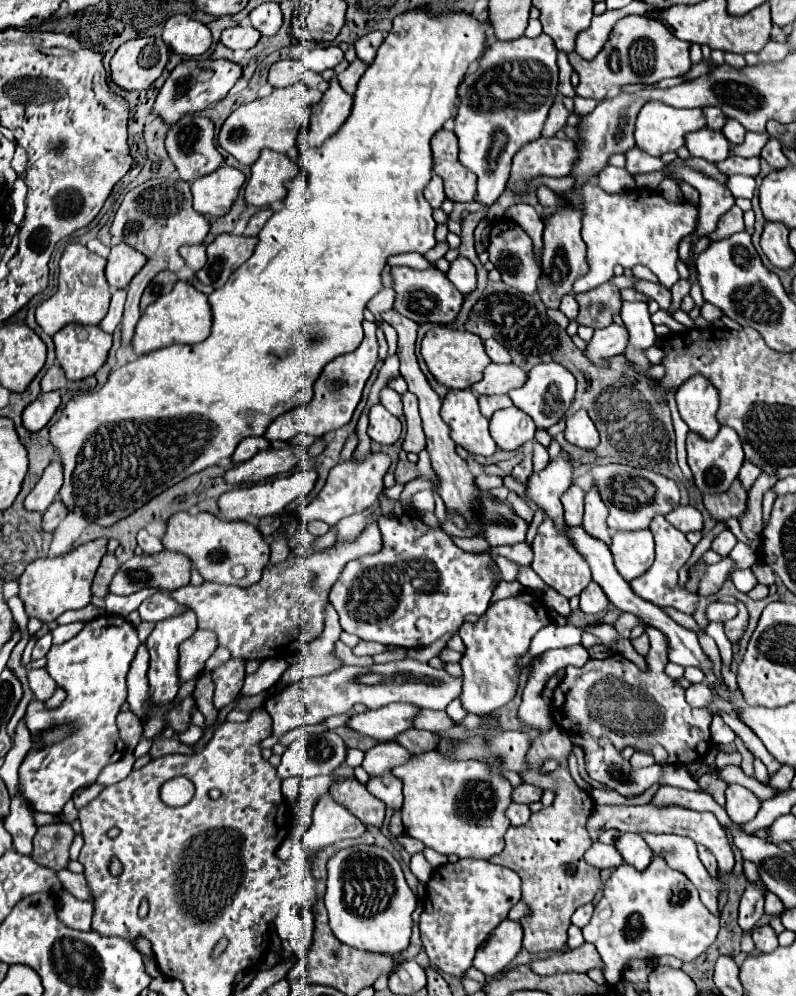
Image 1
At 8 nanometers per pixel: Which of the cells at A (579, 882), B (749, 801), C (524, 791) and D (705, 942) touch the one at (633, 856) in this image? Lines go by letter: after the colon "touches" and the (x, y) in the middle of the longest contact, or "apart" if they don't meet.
A: apart
B: apart
C: apart
D: touches (636, 867)

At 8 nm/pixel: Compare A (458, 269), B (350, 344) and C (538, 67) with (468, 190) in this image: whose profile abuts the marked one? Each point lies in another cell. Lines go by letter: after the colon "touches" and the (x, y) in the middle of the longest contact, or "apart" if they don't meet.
A: apart
B: touches (431, 149)
C: touches (465, 165)

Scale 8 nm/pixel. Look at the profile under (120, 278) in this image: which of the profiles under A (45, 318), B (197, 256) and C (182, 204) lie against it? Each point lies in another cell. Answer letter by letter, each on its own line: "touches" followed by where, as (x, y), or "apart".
A: touches (106, 277)
B: apart
C: touches (137, 251)

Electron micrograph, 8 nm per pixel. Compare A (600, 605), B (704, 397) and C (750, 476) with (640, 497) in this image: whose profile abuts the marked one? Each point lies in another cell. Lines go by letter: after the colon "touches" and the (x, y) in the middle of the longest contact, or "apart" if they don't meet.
A: apart
B: apart
C: apart

